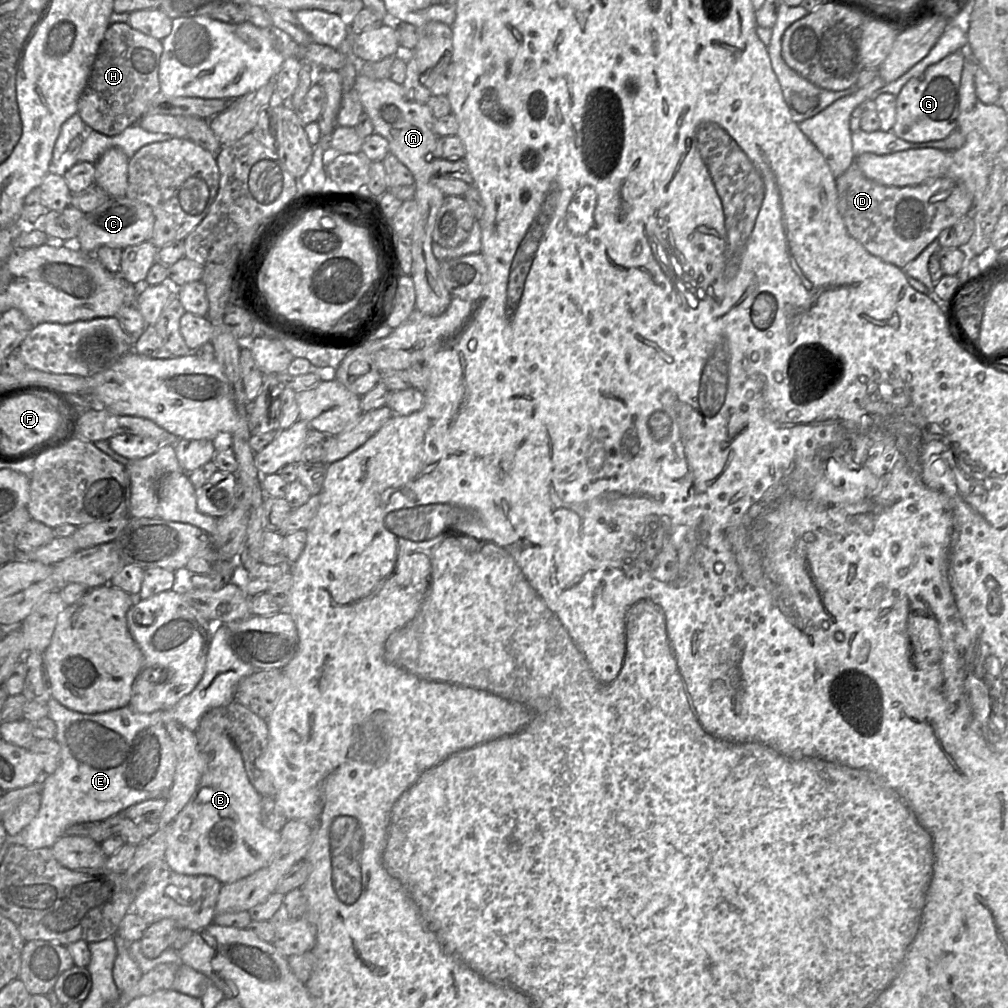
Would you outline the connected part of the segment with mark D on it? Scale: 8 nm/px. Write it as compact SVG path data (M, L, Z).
M854 162L835 181L838 209L849 234L869 253L900 269L973 207L973 195L960 181L949 177L915 186L884 186L868 179Z

